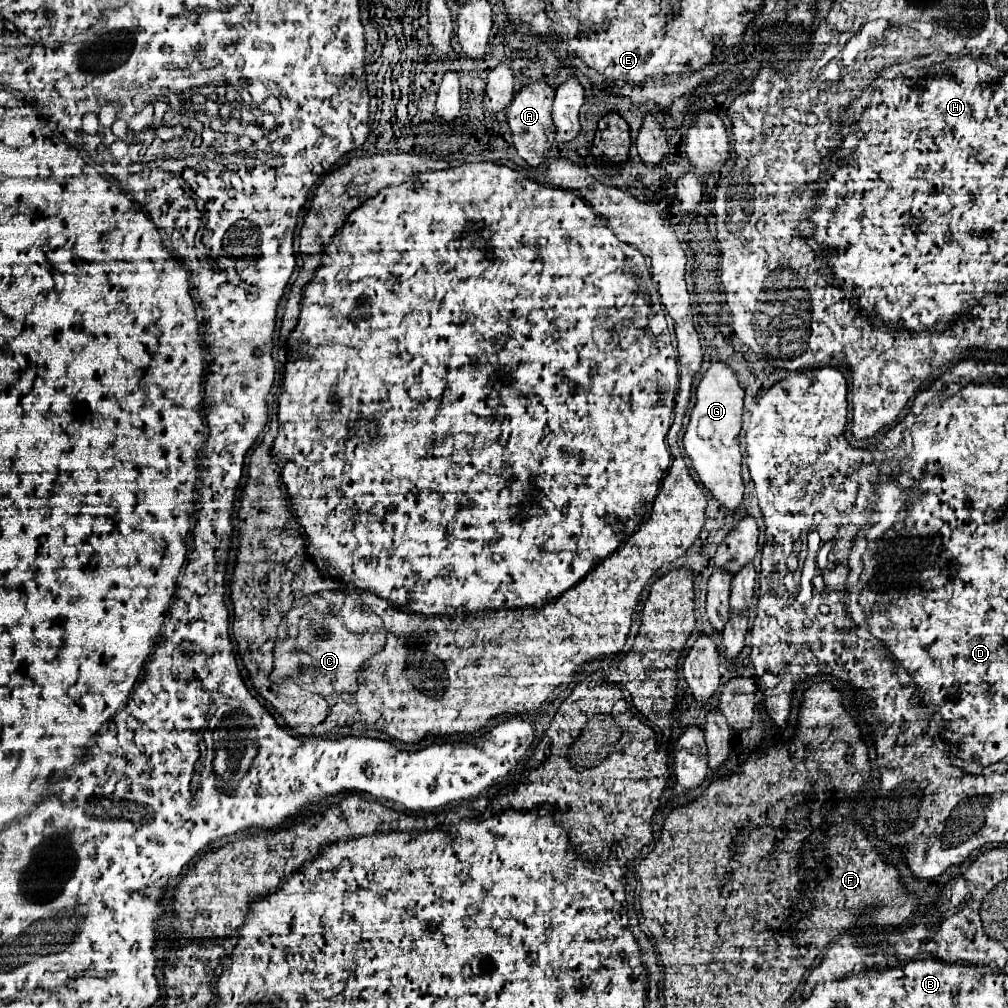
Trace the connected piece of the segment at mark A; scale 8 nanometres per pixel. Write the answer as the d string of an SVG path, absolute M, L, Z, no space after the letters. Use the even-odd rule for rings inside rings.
M532 82L514 94L510 106L506 108L506 124L510 128L512 142L518 150L518 156L524 158L528 166L538 166L540 162L544 162L546 152L554 144L556 130L550 116L552 102L554 102L554 88L546 82Z

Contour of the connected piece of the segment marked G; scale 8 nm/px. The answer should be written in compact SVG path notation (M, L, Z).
M712 362L696 388L696 404L690 412L688 430L684 434L684 450L692 460L690 464L698 472L700 482L704 482L706 488L714 494L714 498L718 498L728 510L738 510L744 494L744 482L740 476L742 406L744 388L740 386L734 370L724 362Z

